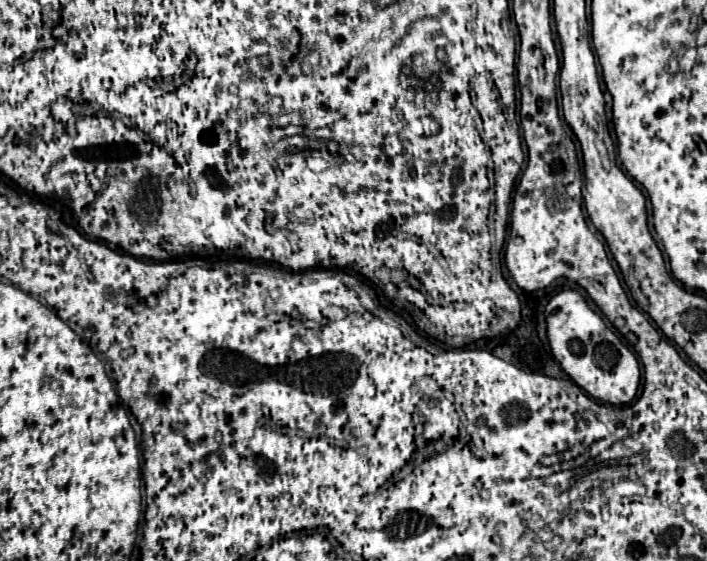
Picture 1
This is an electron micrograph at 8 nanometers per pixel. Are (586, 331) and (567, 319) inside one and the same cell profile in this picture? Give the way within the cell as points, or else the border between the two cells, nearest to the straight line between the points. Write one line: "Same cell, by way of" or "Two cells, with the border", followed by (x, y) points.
Same cell, by way of (576, 324)

